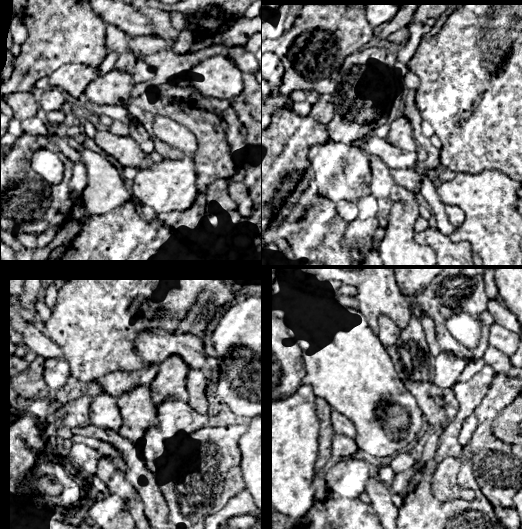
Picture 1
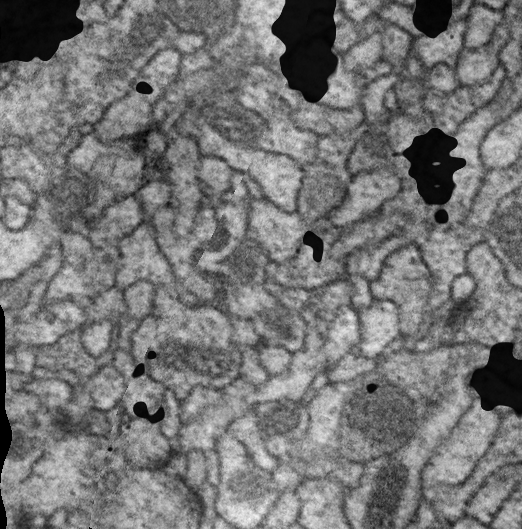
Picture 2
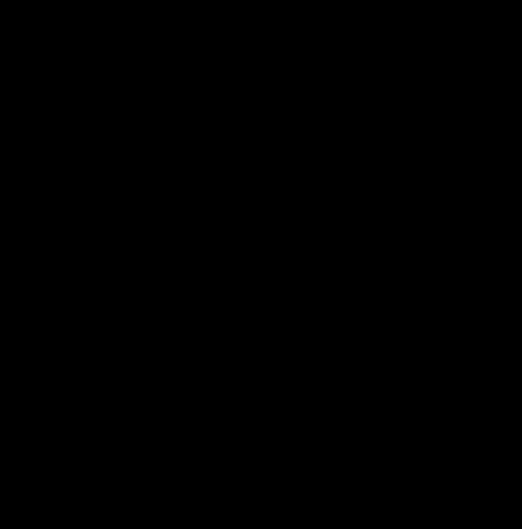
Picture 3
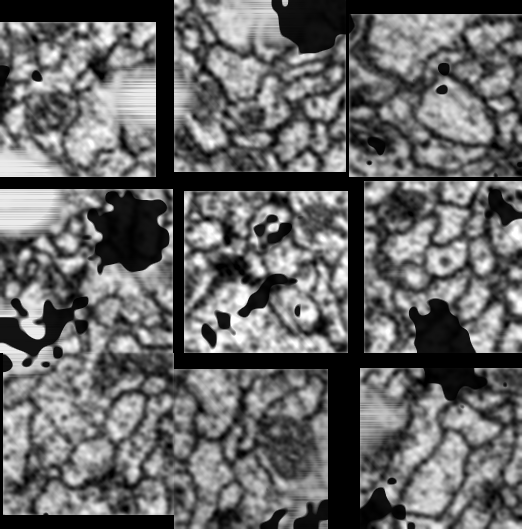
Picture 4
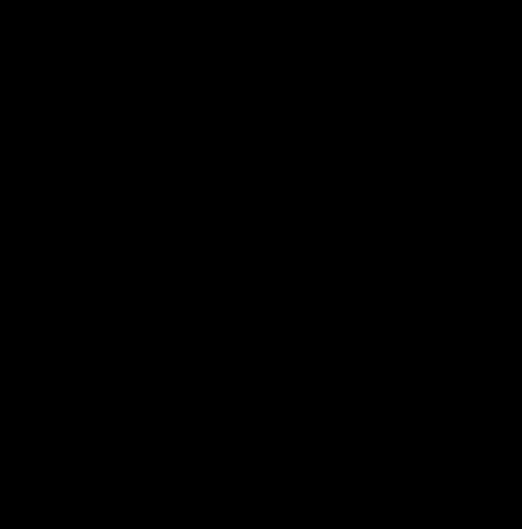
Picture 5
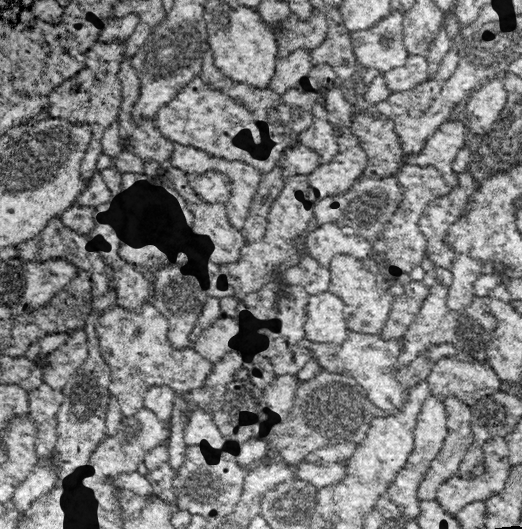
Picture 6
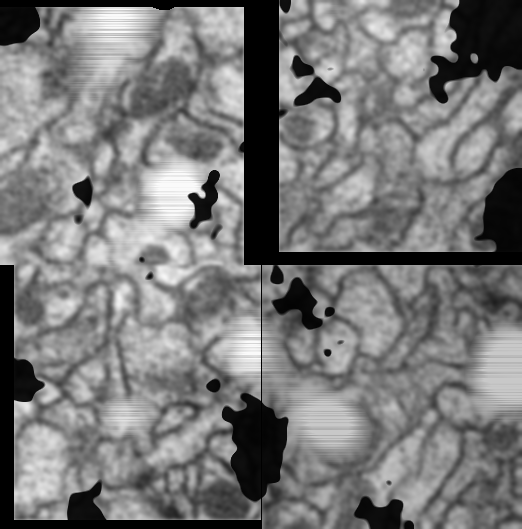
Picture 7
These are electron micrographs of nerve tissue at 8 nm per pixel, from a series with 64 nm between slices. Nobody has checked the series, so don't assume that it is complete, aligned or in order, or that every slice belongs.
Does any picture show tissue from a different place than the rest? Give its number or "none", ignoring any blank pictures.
1

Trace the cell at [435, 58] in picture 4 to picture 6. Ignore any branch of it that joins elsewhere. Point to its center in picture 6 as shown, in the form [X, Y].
[272, 11]

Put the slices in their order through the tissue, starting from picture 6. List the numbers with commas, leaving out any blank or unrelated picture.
6, 7, 2, 4

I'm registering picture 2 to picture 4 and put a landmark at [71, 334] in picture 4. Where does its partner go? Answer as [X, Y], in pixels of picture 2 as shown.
[102, 317]

